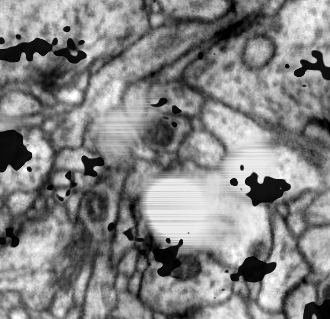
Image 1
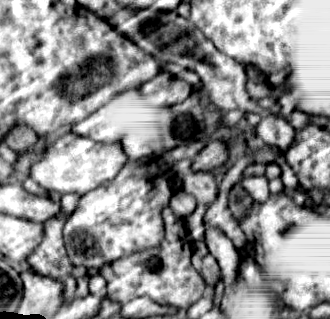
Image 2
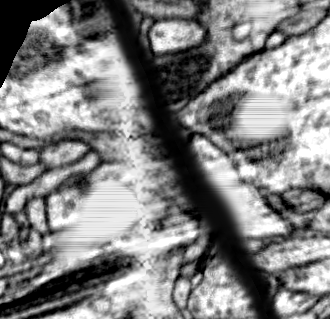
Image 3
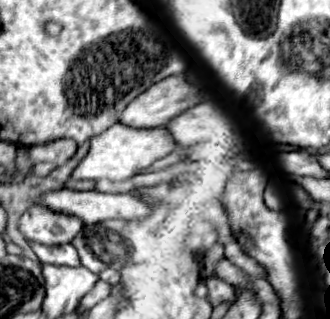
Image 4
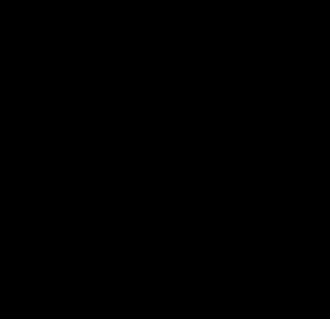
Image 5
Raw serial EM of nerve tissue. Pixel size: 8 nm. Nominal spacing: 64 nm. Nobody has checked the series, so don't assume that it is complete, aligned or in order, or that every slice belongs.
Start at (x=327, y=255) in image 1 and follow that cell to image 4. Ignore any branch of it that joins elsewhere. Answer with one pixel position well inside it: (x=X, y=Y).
(x=54, y=228)

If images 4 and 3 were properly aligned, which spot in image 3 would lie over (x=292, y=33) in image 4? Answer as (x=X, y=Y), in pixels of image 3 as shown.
(x=54, y=40)

